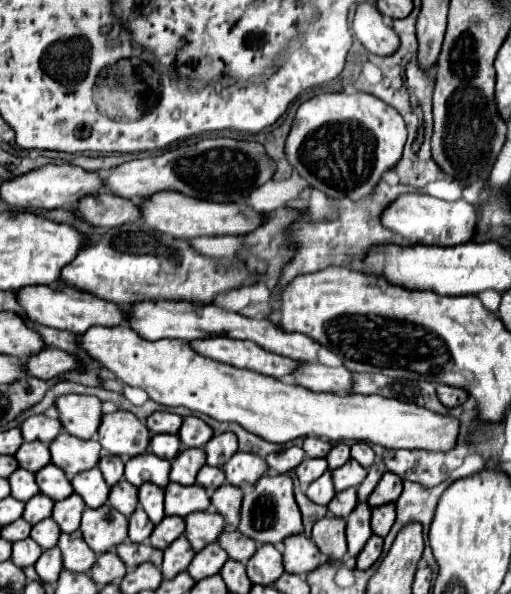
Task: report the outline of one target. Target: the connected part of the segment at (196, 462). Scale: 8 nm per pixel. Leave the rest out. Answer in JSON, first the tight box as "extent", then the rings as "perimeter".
{"extent":[170,449,206,485],"perimeter":[[[182,449],[174,459],[172,459],[172,473],[170,481],[182,483],[182,485],[192,485],[196,481],[198,469],[206,463],[206,453],[204,449]]]}

